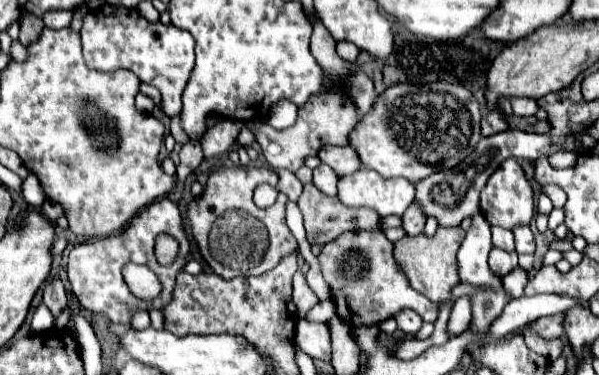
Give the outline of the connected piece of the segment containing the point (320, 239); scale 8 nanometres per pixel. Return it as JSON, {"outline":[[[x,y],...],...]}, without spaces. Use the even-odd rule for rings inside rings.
{"outline":[[[307,183],[303,187],[303,193],[301,193],[297,205],[303,213],[303,221],[305,221],[305,229],[307,229],[307,241],[309,243],[319,243],[319,245],[325,245],[329,241],[333,241],[335,237],[339,237],[345,231],[381,229],[381,221],[383,221],[379,217],[379,213],[373,213],[373,209],[355,209],[355,207],[341,205],[339,197],[325,197],[325,193],[321,193],[313,183]]]}

